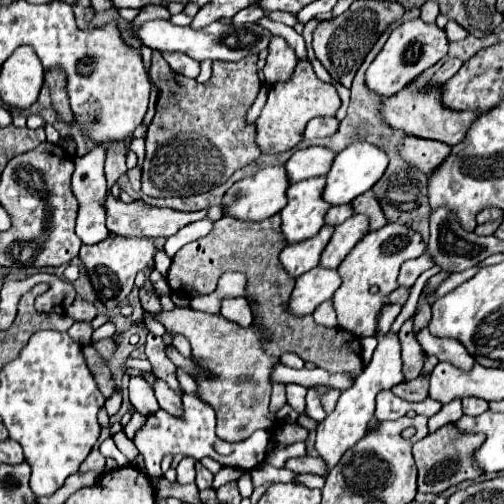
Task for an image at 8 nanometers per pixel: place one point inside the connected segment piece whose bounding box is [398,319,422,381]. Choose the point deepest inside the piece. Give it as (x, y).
(411, 353)

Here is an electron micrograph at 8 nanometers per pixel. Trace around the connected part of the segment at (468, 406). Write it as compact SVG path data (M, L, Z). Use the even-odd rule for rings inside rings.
M466 397L462 401L462 409L466 415L480 415L488 409L488 403L484 399L476 399L476 397Z

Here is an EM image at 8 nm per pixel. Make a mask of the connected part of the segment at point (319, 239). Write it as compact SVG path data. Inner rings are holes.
M324 225L314 237L304 239L300 243L286 245L282 249L282 253L280 253L280 261L282 261L284 269L292 277L300 277L302 273L314 269L320 263L320 255L324 251L324 247L328 245L332 233L334 233L334 227L332 225Z

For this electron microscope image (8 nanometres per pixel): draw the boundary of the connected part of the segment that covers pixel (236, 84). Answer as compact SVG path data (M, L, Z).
M158 51L152 55L150 75L158 87L156 115L146 133L146 159L142 163L142 193L150 197L188 197L198 195L222 185L236 169L256 161L260 149L254 143L256 127L246 125L246 111L254 103L260 91L260 79L256 71L258 55L248 55L242 61L214 61L214 73L208 83L200 85L196 79L174 73Z

